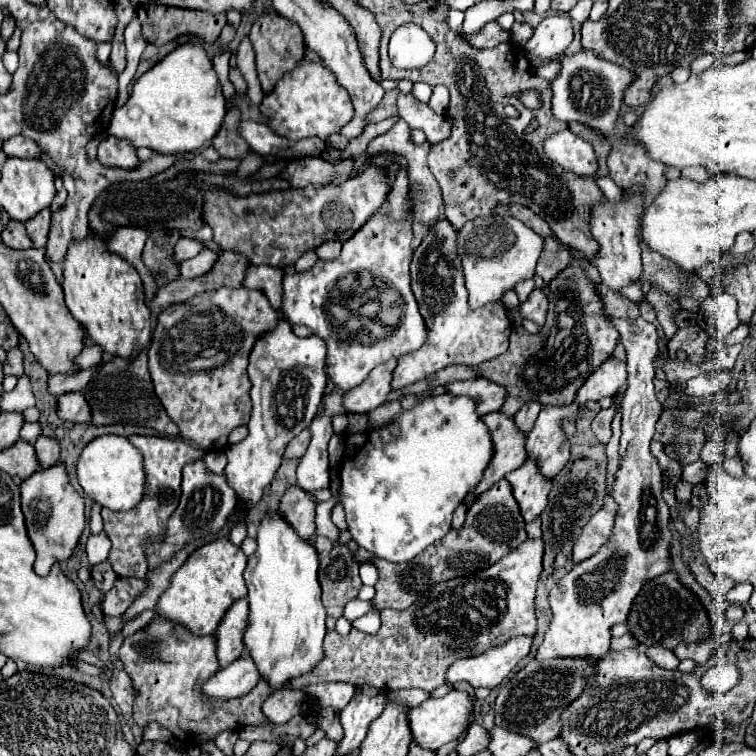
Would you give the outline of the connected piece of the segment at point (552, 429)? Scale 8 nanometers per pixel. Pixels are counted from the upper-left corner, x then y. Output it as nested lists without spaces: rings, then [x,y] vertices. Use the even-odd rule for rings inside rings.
[[[576,404],[564,408],[542,408],[532,432],[528,432],[528,458],[536,458],[542,474],[548,478],[554,478],[570,460],[570,442],[560,426],[574,416]]]

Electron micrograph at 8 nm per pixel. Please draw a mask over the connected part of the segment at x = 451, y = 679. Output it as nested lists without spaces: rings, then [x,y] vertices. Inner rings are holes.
[[[518,636],[516,640],[508,640],[480,656],[456,660],[446,672],[446,682],[456,684],[458,680],[466,680],[474,688],[494,688],[502,684],[502,680],[514,670],[514,666],[528,656],[532,640],[534,636]]]

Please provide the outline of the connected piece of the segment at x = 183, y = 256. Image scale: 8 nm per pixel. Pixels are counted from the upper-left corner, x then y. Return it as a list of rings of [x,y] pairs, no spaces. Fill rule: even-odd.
[[[180,238],[180,240],[176,242],[176,246],[174,246],[174,260],[176,260],[176,264],[180,264],[180,262],[184,262],[184,260],[188,260],[188,258],[198,256],[198,254],[202,252],[202,248],[204,248],[204,244],[198,242],[198,240]]]

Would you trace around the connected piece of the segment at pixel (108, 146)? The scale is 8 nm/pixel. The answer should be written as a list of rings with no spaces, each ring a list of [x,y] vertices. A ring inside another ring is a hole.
[[[108,136],[98,146],[98,160],[104,166],[118,166],[118,168],[136,168],[140,160],[136,158],[136,148],[132,148],[126,140],[116,136]]]

